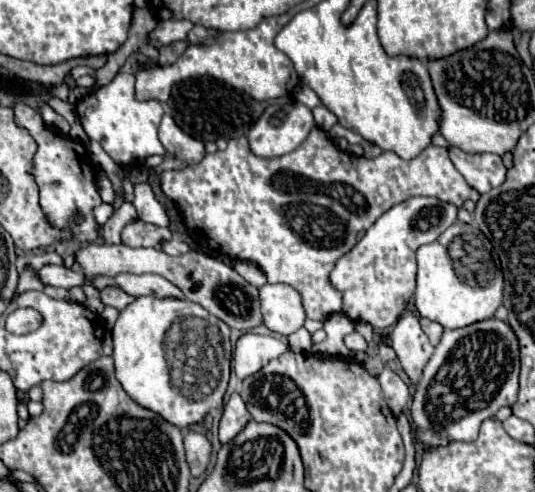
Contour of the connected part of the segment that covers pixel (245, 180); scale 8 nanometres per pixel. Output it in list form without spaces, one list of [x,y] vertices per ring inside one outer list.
[[[312,128],[308,138],[294,152],[272,160],[252,156],[246,136],[232,138],[228,140],[226,150],[206,154],[200,164],[162,172],[160,188],[166,198],[182,210],[188,234],[202,248],[210,248],[232,260],[256,264],[268,276],[270,284],[294,286],[302,296],[306,316],[312,320],[324,320],[324,316],[342,310],[342,296],[330,286],[328,272],[388,208],[414,196],[438,198],[456,208],[462,208],[466,200],[476,202],[480,198],[480,194],[454,168],[446,148],[430,144],[412,160],[400,160],[394,152],[382,152],[374,160],[366,160],[340,152],[320,128]]]

